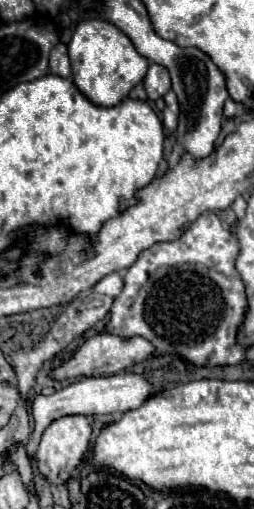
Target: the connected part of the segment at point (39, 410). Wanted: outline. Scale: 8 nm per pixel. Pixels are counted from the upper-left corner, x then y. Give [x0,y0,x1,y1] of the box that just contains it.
[31,374,151,436]

